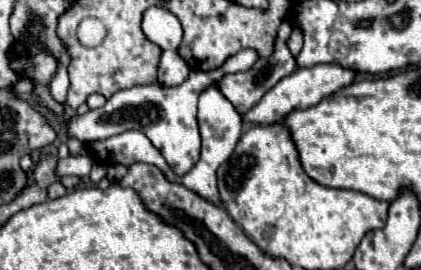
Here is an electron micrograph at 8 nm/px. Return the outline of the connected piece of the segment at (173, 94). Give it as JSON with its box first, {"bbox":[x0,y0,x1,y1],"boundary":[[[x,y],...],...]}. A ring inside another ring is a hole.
{"bbox":[68,48,258,174],"boundary":[[[244,48],[238,54],[230,56],[224,62],[224,66],[216,70],[210,70],[210,72],[192,70],[190,76],[178,88],[166,88],[160,84],[140,84],[128,90],[120,90],[114,96],[110,96],[102,108],[88,110],[84,116],[72,118],[68,122],[68,134],[88,144],[94,140],[106,140],[126,130],[140,130],[162,152],[162,156],[166,158],[166,162],[172,166],[176,174],[186,174],[198,162],[198,154],[200,154],[200,134],[196,124],[198,96],[208,86],[214,86],[222,76],[250,70],[256,60],[258,60],[258,54],[250,48]]]}

